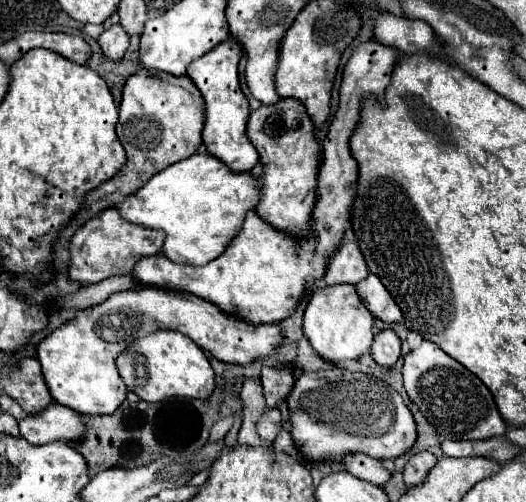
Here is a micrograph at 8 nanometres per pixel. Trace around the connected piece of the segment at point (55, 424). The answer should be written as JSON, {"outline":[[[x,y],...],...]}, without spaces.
{"outline":[[[51,403],[41,413],[21,419],[19,431],[21,437],[25,437],[31,445],[43,445],[51,441],[69,443],[83,437],[85,425],[77,411],[71,411],[59,403]]]}

